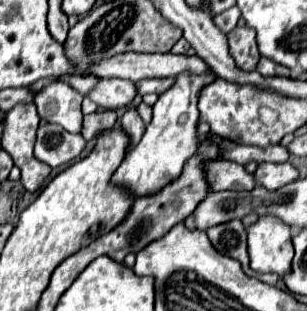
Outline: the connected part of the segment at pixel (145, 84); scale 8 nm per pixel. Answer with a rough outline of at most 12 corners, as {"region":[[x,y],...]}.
{"region":[[141,79],[137,93],[161,95],[173,85],[173,79]]}

